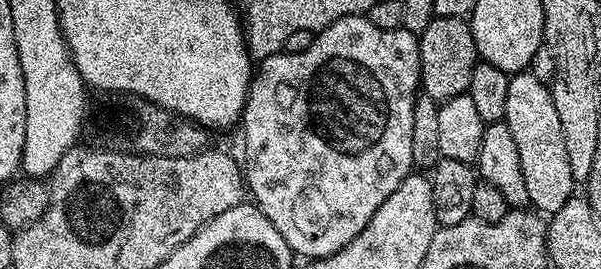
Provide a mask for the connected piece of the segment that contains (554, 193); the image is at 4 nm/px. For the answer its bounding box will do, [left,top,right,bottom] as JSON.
[504,72,576,216]

